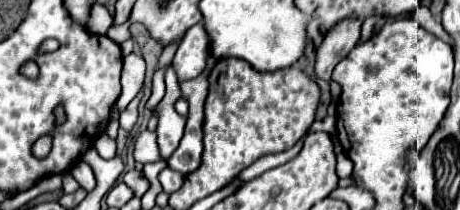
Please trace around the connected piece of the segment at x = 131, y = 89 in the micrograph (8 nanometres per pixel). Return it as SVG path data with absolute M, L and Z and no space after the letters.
M137 54L123 56L123 70L121 70L121 96L117 100L119 112L127 106L127 102L137 96L141 82L145 76L145 60Z

